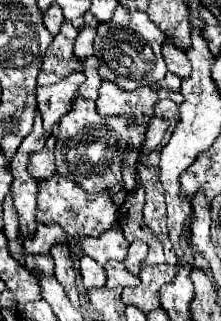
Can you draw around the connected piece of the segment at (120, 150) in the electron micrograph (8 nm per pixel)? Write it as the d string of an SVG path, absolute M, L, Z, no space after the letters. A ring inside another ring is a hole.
M78 96L72 102L72 108L68 114L62 116L60 124L60 134L56 142L56 170L60 176L74 180L76 184L82 186L82 174L114 174L114 180L108 188L102 192L106 196L114 196L124 188L122 184L122 160L124 160L124 150L128 148L140 148L146 140L146 128L130 124L124 116L108 116L102 118L96 112L96 104L92 100L84 100Z

